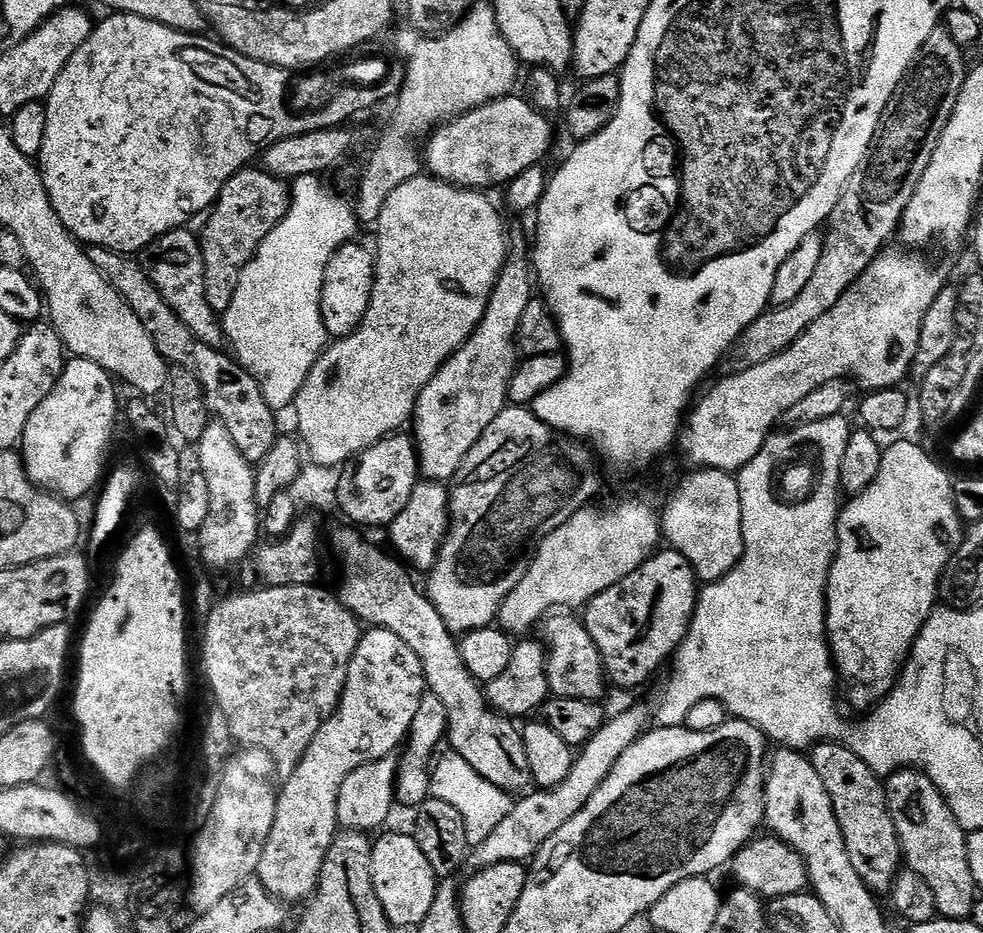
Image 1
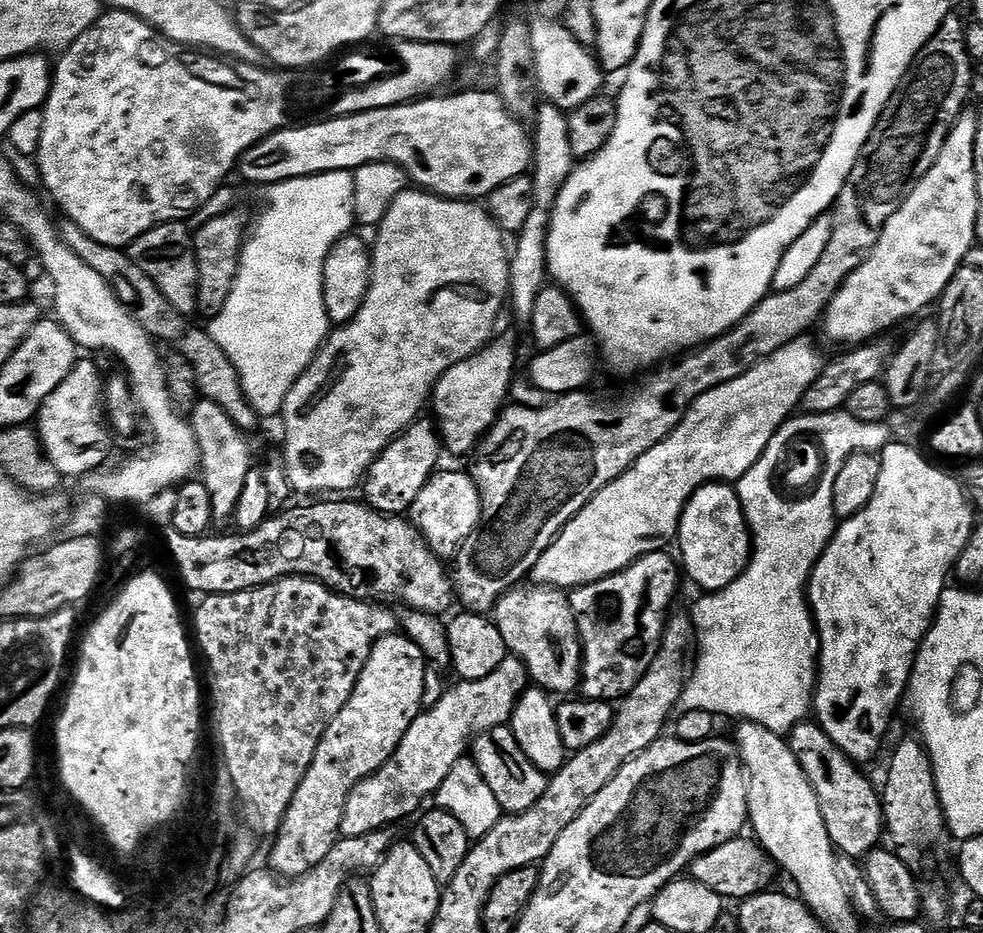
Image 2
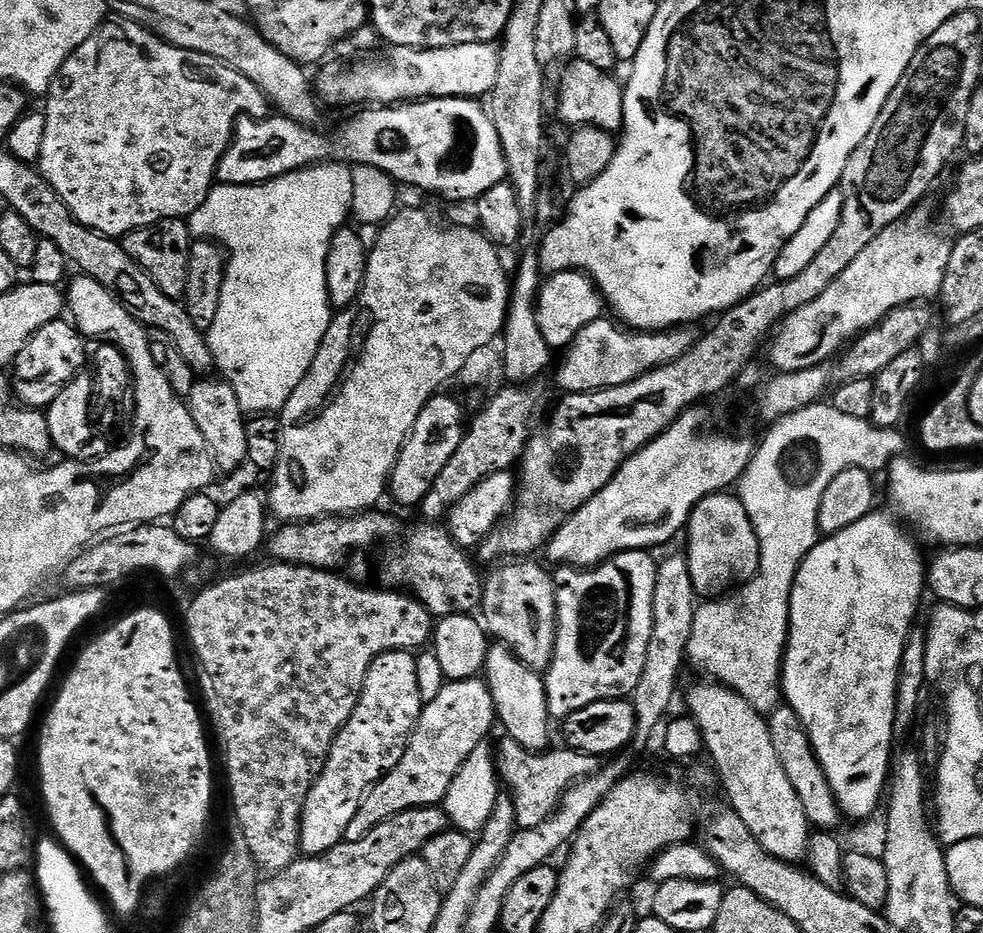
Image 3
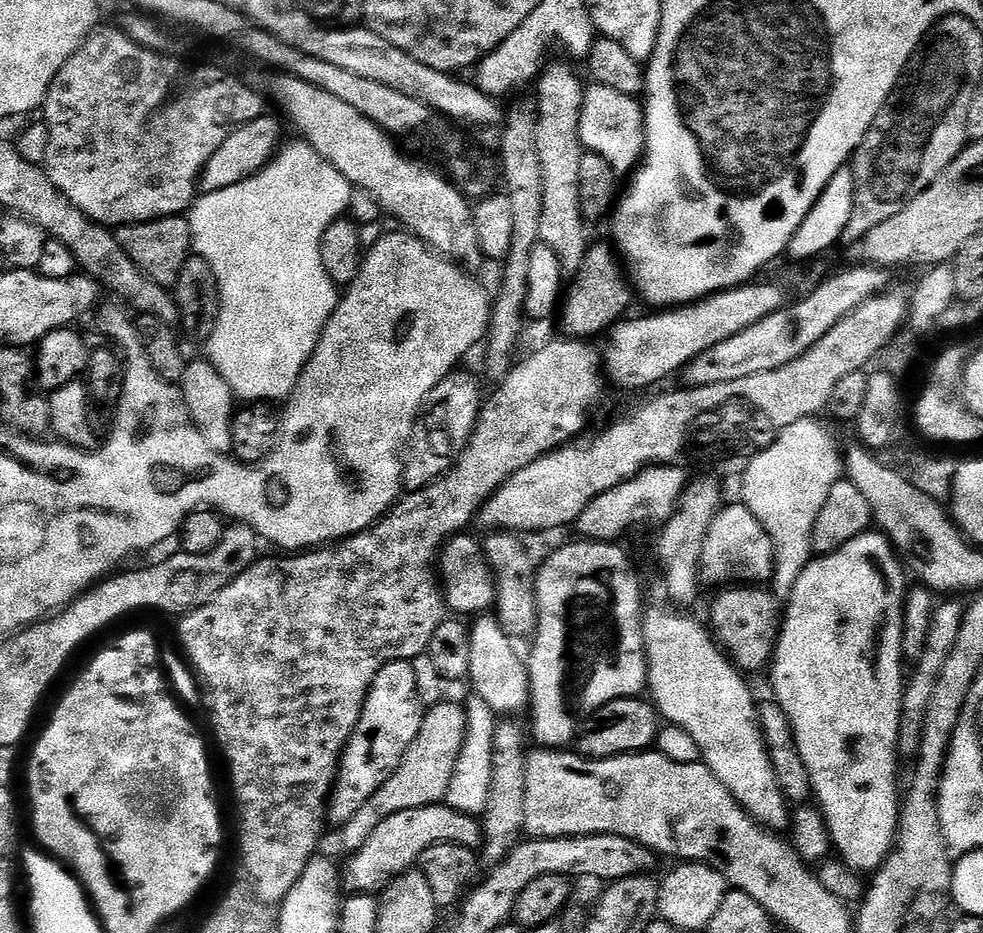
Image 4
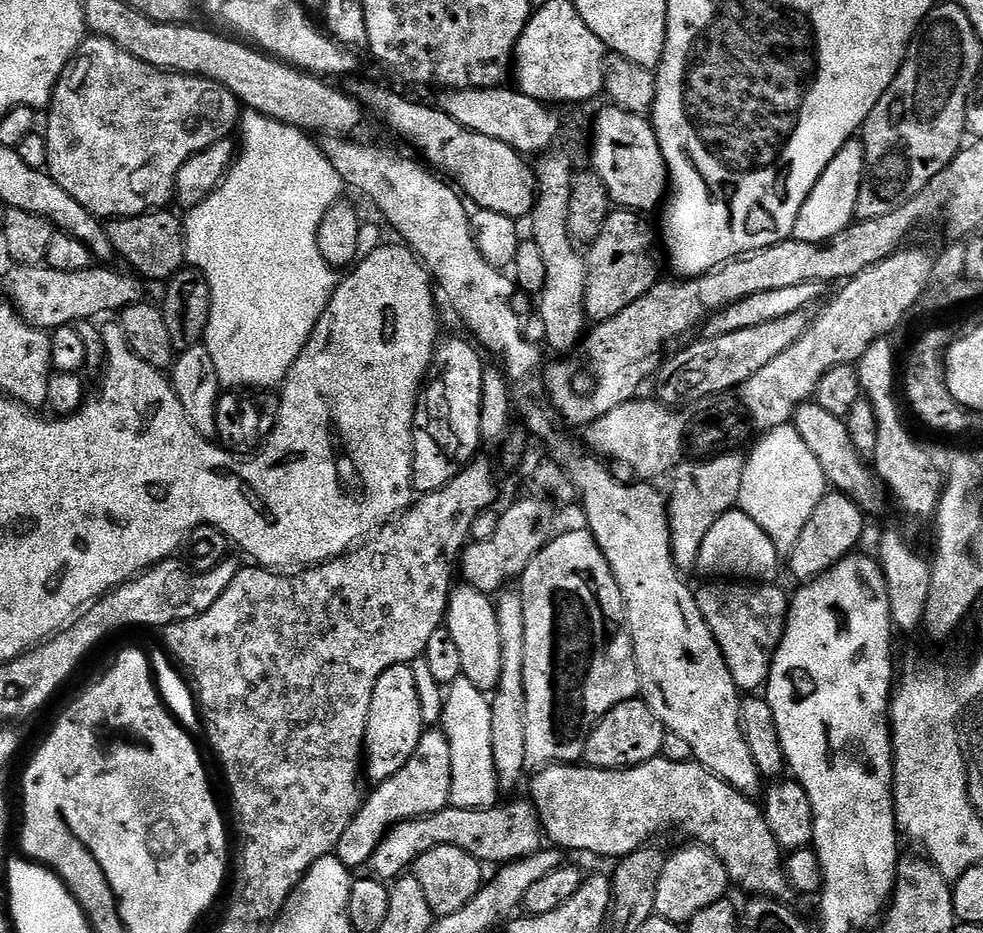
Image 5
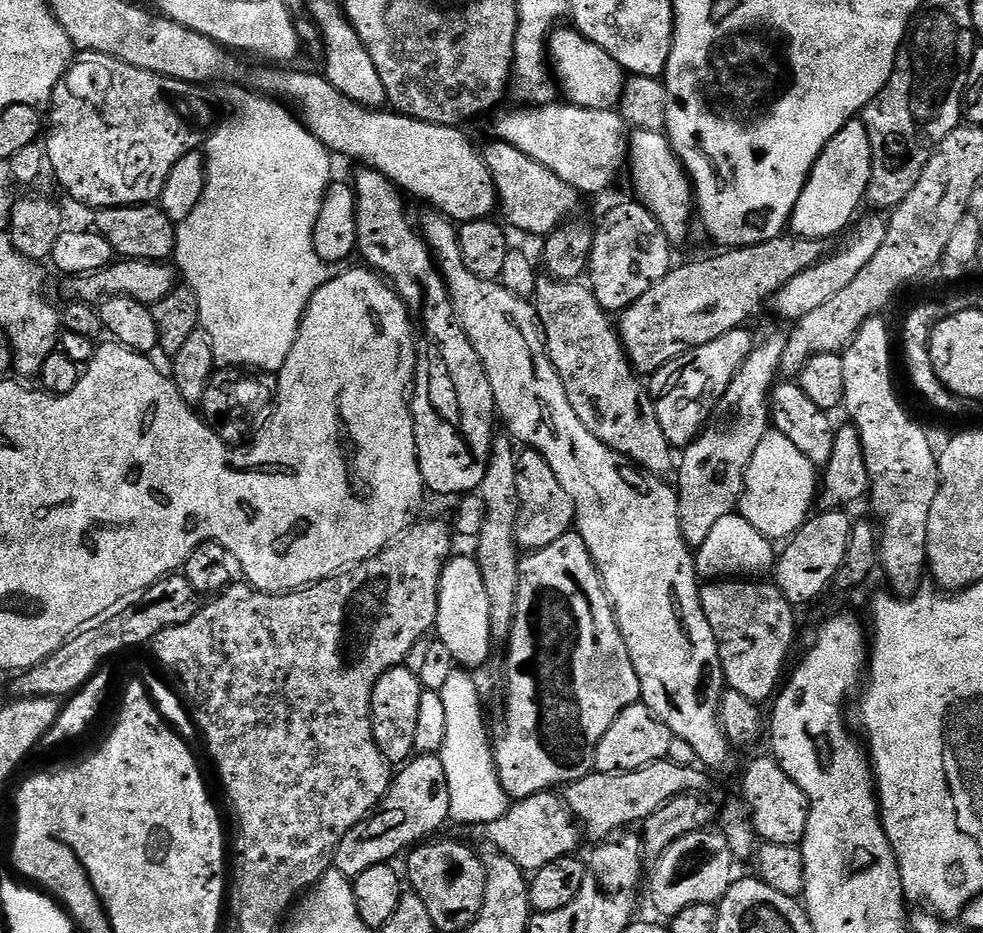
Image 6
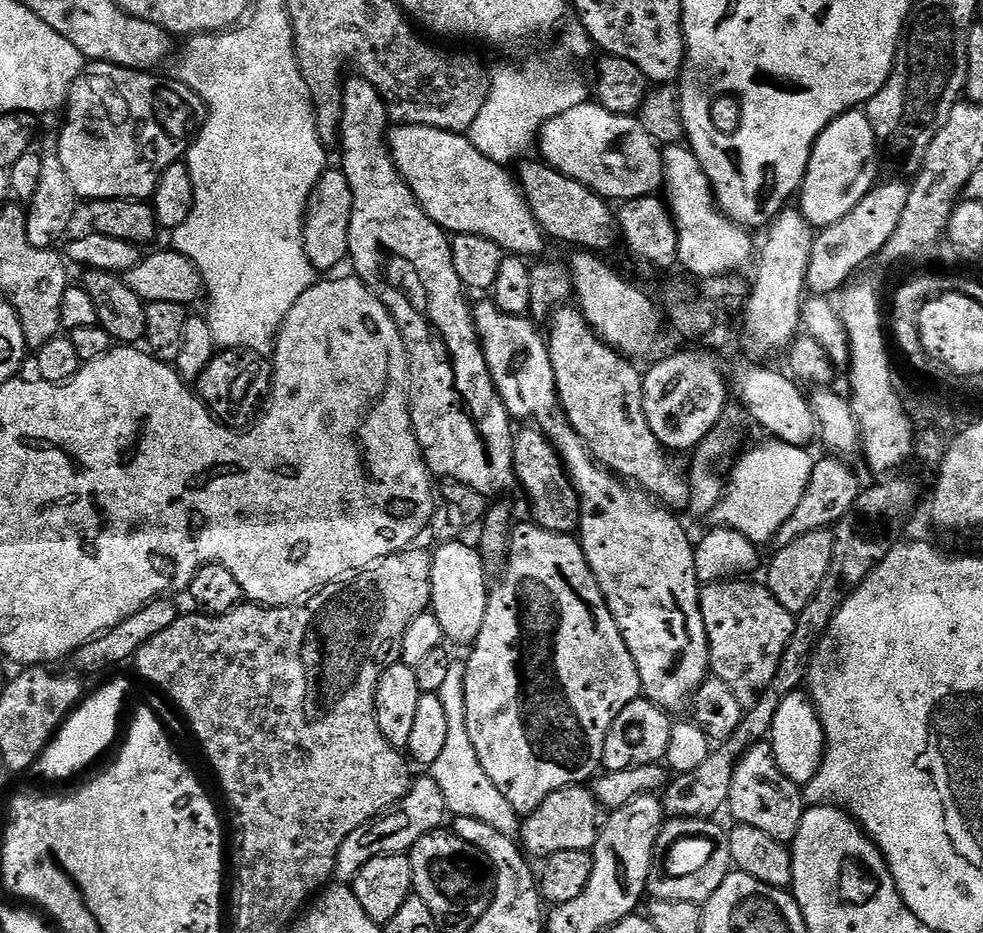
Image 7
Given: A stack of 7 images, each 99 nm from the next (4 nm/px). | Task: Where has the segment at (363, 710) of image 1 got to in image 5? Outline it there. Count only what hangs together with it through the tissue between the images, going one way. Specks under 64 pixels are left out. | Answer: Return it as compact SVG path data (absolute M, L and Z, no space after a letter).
M411 664L390 666L382 678L378 678L378 686L374 686L374 698L370 698L370 718L366 722L364 735L364 755L362 768L372 779L373 785L386 782L386 778L394 778L406 762L410 762L410 754L418 750L418 742L426 731L422 718L422 702L418 702L418 686L414 682L414 670Z

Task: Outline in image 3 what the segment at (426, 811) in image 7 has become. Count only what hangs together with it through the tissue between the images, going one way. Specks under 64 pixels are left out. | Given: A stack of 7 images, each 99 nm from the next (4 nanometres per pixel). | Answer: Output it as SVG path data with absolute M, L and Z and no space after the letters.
M483 679L445 683L442 694L438 694L434 702L424 705L416 729L404 747L402 762L398 762L394 770L373 784L365 794L362 806L358 806L358 814L354 814L350 826L346 826L344 839L358 842L358 838L366 838L374 826L382 826L382 822L394 818L394 814L402 814L411 808L443 805L450 782L454 782L454 774L458 774L462 762L466 762L466 758L489 739L492 724L494 728L496 723L494 698Z

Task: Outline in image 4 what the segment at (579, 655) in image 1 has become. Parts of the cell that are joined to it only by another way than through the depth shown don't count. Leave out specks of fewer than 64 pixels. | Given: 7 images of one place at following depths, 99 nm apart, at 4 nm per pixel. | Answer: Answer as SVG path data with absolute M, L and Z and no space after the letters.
M503 530L493 531L483 537L482 547L484 557L492 568L492 575L496 577L496 603L494 615L503 626L505 632L513 638L531 637L536 630L538 606L536 605L536 570L519 535Z

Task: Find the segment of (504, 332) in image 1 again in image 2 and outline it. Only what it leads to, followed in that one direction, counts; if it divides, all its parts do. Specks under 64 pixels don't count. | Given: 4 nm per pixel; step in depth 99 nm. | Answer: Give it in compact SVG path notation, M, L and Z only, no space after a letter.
M510 337L493 339L470 358L450 366L436 383L430 397L430 412L440 433L440 442L445 453L464 456L479 445L488 435L488 429L496 425L496 419L509 403L516 372L516 344Z

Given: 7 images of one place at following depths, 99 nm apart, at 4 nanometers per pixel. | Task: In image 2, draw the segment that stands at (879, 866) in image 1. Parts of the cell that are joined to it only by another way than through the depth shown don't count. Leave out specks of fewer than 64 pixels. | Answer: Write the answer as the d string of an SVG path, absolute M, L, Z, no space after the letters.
M805 722L796 724L787 737L798 766L806 774L814 794L818 796L818 806L822 812L822 822L826 822L826 834L830 834L832 844L840 856L853 858L867 857L877 847L885 835L884 805L881 793L863 776L855 772L853 761L849 760L838 746L827 736L819 724Z

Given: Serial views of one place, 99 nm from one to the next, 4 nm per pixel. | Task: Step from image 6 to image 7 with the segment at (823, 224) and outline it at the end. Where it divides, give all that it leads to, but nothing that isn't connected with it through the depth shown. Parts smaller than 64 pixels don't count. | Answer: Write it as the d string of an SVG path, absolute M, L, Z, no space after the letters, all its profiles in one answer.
M863 111L844 112L838 118L834 118L834 122L830 122L830 126L826 126L826 130L822 130L822 134L812 147L808 169L804 171L804 182L798 193L800 213L808 219L808 223L812 225L813 229L828 228L834 222L846 218L846 214L850 214L850 210L854 210L854 206L858 206L858 202L862 202L862 198L866 198L866 194L878 180L876 160L878 164L878 149L874 130Z

